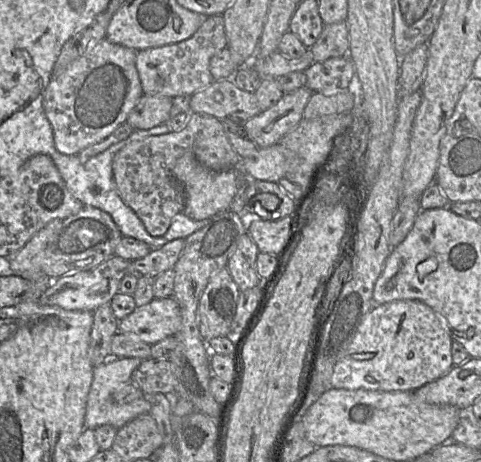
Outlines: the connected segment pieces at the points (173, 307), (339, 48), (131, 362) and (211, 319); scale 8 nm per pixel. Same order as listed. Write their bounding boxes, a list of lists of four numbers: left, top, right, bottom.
[[118,296,181,345],[309,21,349,62],[85,357,150,430],[198,267,240,342]]

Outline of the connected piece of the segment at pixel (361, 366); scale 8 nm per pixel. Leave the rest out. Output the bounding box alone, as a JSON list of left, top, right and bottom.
[331,300,452,391]

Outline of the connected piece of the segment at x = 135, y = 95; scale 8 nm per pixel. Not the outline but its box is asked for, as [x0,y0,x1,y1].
[43,38,143,155]

